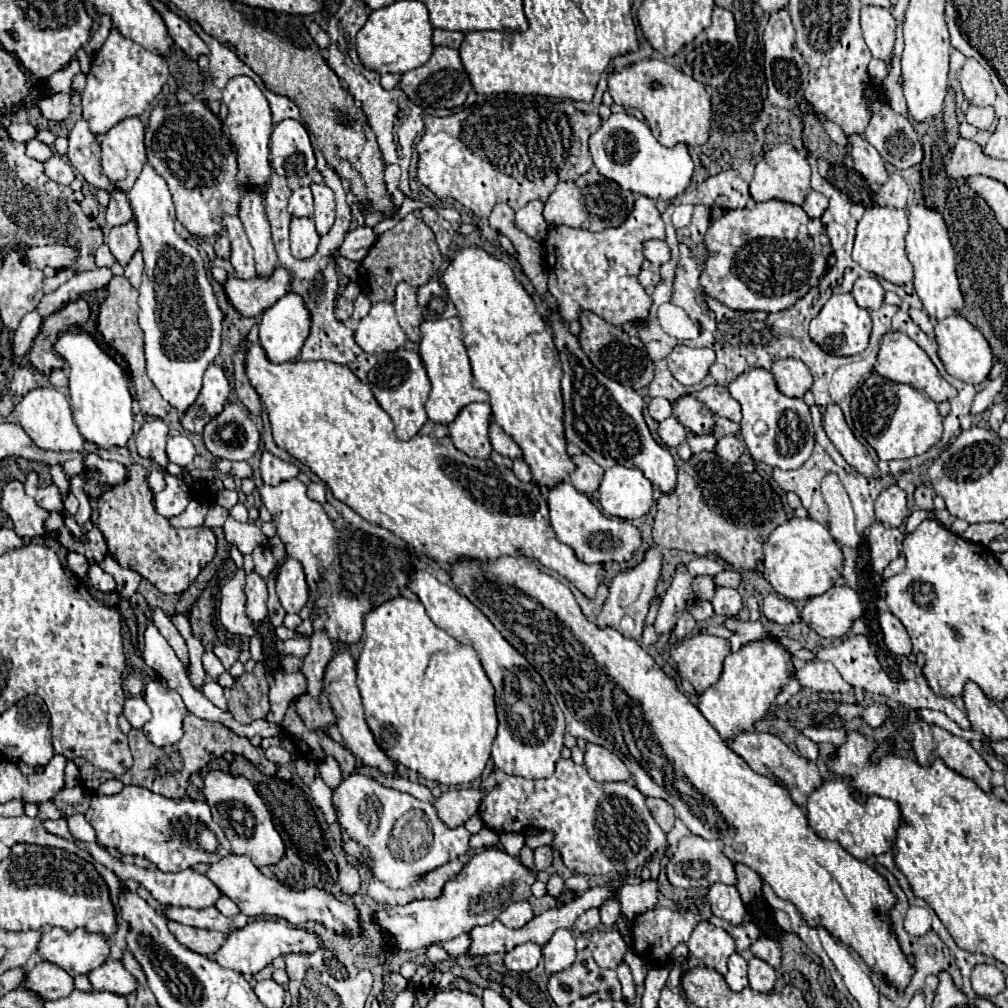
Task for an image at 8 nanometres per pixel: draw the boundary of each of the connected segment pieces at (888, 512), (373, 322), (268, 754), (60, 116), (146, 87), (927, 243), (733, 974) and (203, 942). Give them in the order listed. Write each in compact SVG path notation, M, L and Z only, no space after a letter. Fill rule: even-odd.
M895 484L883 490L875 502L875 518L885 526L899 526L907 518L907 498L905 492Z
M391 302L373 304L369 314L359 320L355 340L367 354L399 350L407 342L407 336L397 324L393 304Z
M271 746L271 748L267 748L267 750L265 750L265 758L267 758L269 762L275 762L277 766L287 766L287 764L291 764L291 754L289 754L285 748L281 748L281 746Z
M67 94L45 96L39 102L39 106L47 120L65 120L69 116L69 96Z
M113 30L95 54L93 68L87 74L87 84L83 90L83 120L89 124L93 134L105 134L117 122L129 116L141 116L161 92L169 76L169 66L163 56L145 50L137 42L123 38Z
M919 204L919 206L911 206L909 208L909 234L907 234L907 256L915 268L915 292L919 296L919 300L923 302L923 308L927 310L927 314L935 320L943 320L951 314L957 314L963 306L963 294L957 282L957 274L955 274L955 250L951 246L949 234L947 234L947 226L945 220L941 216L941 212Z
M735 952L729 958L729 972L725 974L725 980L727 980L727 984L733 992L741 992L743 988L749 986L749 982L747 982L747 962L743 960L741 954Z
M167 920L169 930L173 932L173 936L187 946L193 952L199 952L203 956L213 956L221 944L225 942L225 934L223 932L213 932L213 930L199 930L193 926L185 926L185 924L177 924L173 920Z

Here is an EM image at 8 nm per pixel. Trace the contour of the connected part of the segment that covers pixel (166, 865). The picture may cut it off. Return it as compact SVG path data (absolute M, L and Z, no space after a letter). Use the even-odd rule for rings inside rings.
M123 786L119 794L113 796L93 796L89 810L85 812L87 822L95 828L97 844L103 848L115 848L121 854L131 854L131 856L141 856L153 862L161 872L179 872L185 868L191 868L199 862L215 864L219 858L231 854L231 846L221 832L221 828L213 822L211 810L205 802L197 800L187 800L187 798L165 798L161 794L155 794L147 788L141 786ZM187 822L201 822L205 824L211 832L215 832L219 840L219 848L209 854L201 850L189 836Z

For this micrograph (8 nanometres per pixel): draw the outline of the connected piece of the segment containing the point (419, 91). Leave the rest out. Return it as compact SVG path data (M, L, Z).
M435 46L427 64L401 74L399 88L421 108L457 108L465 102L471 90L471 82L461 64L459 52L447 46Z

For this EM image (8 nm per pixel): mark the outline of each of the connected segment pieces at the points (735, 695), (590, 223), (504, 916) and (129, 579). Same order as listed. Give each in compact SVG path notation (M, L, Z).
M771 636L753 640L725 658L725 668L719 682L699 696L699 710L713 724L723 740L733 740L739 732L749 730L767 714L775 696L791 678L791 652Z
M593 168L589 170L587 176L579 178L577 182L559 182L555 192L545 202L543 216L547 224L553 224L553 226L565 224L573 228L585 228L591 232L599 232L605 228L621 226L627 220L629 212L633 210L633 204L635 204L633 192L623 190L617 182L607 180Z
M517 902L517 904L511 904L505 912L501 912L499 920L507 926L507 928L521 928L525 926L529 920L533 918L533 910L529 906L529 902Z
M103 558L101 562L99 562L99 566L107 572L107 574L111 574L113 578L115 578L115 582L117 582L117 592L121 594L121 596L125 596L125 598L129 598L131 594L135 594L137 592L137 588L139 588L139 582L141 582L141 576L137 574L137 572L133 572L133 570L129 570L129 568L121 568L117 562L115 562L115 558Z

